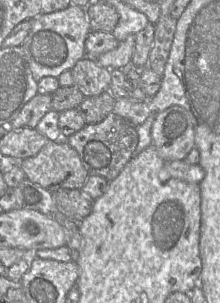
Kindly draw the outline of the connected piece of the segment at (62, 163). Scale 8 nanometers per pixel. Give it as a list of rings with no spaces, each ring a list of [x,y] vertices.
[[[65,140],[50,141],[38,154],[21,160],[19,165],[27,179],[51,193],[59,189],[82,189],[89,176],[77,151]]]

